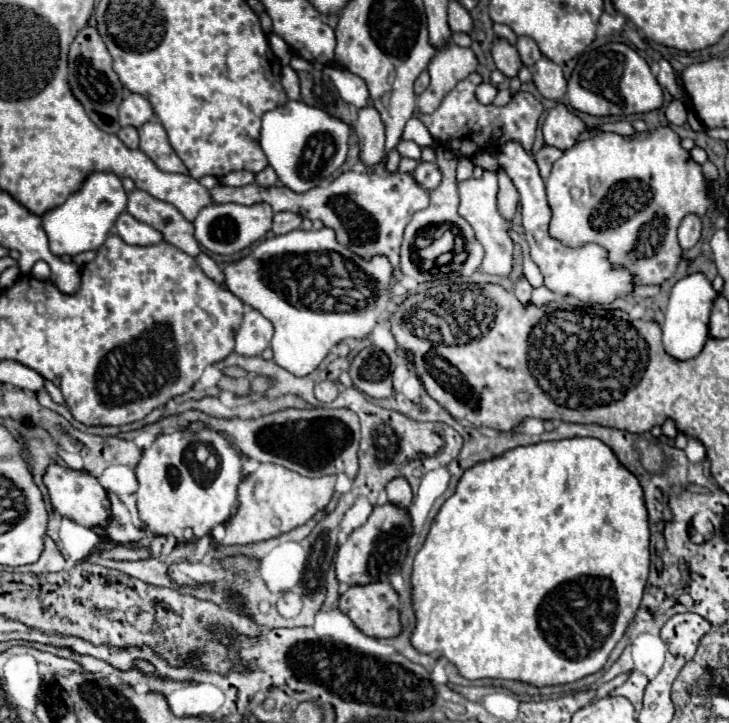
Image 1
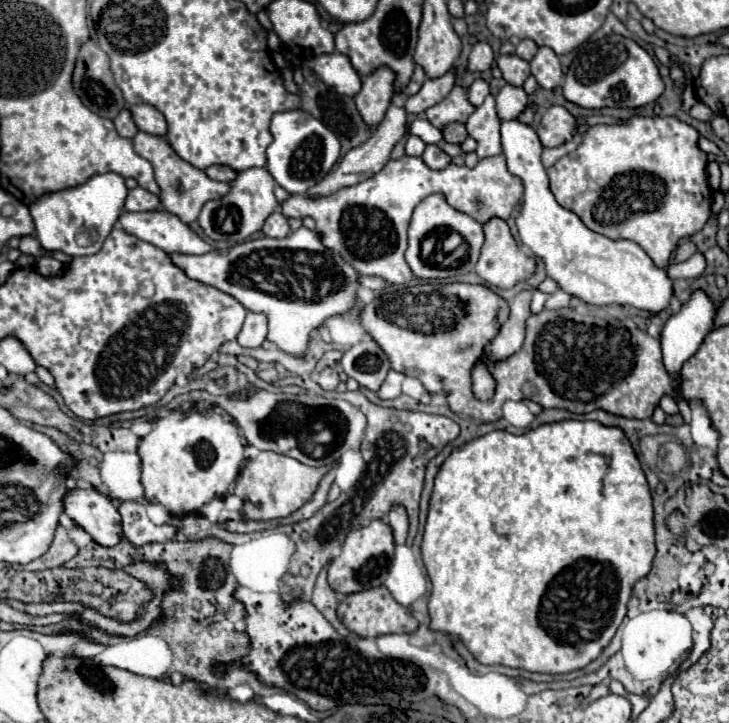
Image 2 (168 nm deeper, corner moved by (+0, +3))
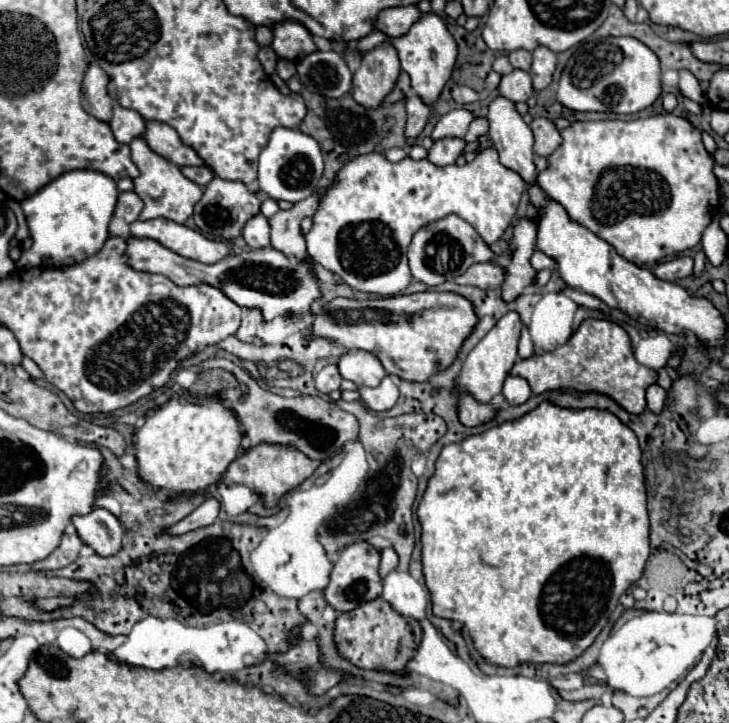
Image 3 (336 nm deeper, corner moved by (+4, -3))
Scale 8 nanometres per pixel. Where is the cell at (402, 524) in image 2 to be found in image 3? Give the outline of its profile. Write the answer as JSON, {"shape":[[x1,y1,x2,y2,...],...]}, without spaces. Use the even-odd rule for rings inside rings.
{"shape":[[390,545,390,547,386,547,386,549,382,551,382,563,380,563,380,575,382,575,382,577,384,577,384,575,388,575,388,571,396,569,396,565,398,565,398,555,396,555,394,547]]}

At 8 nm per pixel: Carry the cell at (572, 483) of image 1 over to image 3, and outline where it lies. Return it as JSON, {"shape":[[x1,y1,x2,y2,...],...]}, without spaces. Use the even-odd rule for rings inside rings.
{"shape":[[542,403,536,407,536,411,530,411,514,423,490,427,480,435,470,435,462,443,452,443,444,447,416,515,422,525,422,567,426,587,430,591,432,613,448,621,460,621,470,633,474,647,484,657,484,661,500,667,518,667,520,663,564,665,580,657,584,649,588,649,600,635,600,631,608,625,608,619,616,609,620,595,642,577,650,553,650,521,646,509,646,487,640,465,638,439,612,413,596,409,570,411,550,403]]}

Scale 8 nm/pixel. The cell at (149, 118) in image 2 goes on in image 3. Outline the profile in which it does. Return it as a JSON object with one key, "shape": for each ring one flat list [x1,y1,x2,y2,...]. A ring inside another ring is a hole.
{"shape":[[146,121,146,131,144,131,142,139,148,143,148,147,154,153,176,163,178,167,204,165,204,161,196,155,196,151,190,149,188,145,184,145,178,139,178,133,162,121]]}

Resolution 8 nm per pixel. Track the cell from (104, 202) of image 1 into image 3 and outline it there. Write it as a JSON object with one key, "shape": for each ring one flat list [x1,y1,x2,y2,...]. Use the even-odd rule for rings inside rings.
{"shape":[[68,171,54,179,52,183,44,185,36,195,22,201,22,211,28,221,28,229,32,235,32,247,22,251,20,259,16,261,18,269,32,269,40,267,44,259,52,259,56,267,68,267,80,263,92,255,96,255,108,239,108,223,114,215,114,207,118,201,118,187,116,181,100,171]]}

